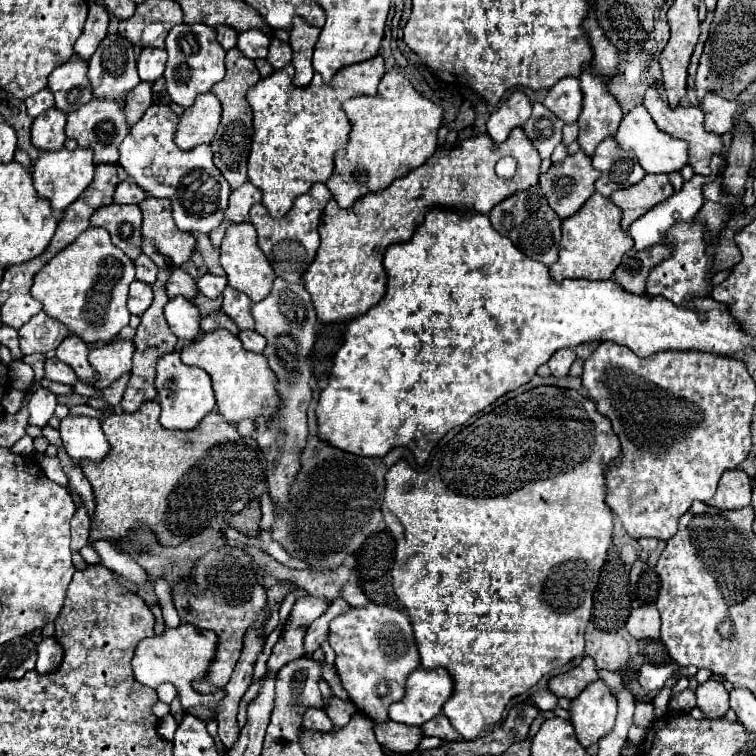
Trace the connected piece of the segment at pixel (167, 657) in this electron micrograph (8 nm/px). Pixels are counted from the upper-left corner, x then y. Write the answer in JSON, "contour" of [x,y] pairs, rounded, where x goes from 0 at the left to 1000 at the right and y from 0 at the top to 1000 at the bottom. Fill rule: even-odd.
{"contour":[[[239,824],[237,829],[229,829],[229,832],[221,829],[213,840],[202,840],[202,843],[184,848],[176,874],[173,874],[176,893],[187,906],[194,906],[200,911],[208,911],[218,901],[229,903],[245,938],[250,938],[255,933],[287,935],[292,922],[298,922],[298,914],[287,914],[282,919],[263,919],[253,906],[255,898],[266,898],[274,893],[274,885],[276,885],[276,877],[282,874],[284,858],[287,858],[287,840],[282,835],[261,832],[253,824]]]}

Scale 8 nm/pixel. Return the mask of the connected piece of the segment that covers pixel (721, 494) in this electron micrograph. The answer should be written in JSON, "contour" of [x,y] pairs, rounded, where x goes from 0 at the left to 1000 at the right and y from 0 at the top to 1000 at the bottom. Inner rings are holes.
{"contour":[[[962,620],[954,628],[948,652],[935,663],[951,673],[980,673],[993,668],[993,634],[983,620]]]}

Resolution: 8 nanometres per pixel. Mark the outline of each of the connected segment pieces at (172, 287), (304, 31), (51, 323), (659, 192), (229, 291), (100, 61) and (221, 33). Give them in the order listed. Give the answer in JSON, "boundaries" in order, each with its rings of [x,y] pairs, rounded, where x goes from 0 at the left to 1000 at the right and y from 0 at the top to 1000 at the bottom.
{"boundaries":[[[[229,356],[229,364],[221,372],[221,390],[229,396],[234,390],[242,390],[245,396],[255,398],[261,393],[261,377],[253,364],[247,364],[242,356]]],[[[398,22],[388,25],[382,60],[388,65],[388,89],[390,89],[388,112],[390,115],[406,115],[414,104],[417,94],[414,94],[414,86],[411,86],[411,75],[414,75],[414,62],[419,57],[422,41],[425,41],[422,36],[409,33]]],[[[49,414],[25,435],[25,454],[33,470],[62,467],[75,462],[75,456],[91,443],[81,425],[65,419],[62,414]]],[[[853,231],[843,245],[816,250],[808,258],[808,266],[821,274],[824,306],[832,303],[832,298],[853,284],[864,271],[872,271],[874,266],[885,263],[890,255],[890,245],[885,242],[882,231]]],[[[303,377],[298,380],[295,411],[303,414],[303,419],[313,427],[316,435],[335,435],[337,433],[337,425],[332,417],[332,403],[335,403],[335,398],[324,388],[319,388]]],[[[142,44],[134,60],[128,62],[128,67],[123,70],[123,75],[118,78],[118,104],[120,104],[123,126],[128,131],[142,128],[142,131],[160,134],[160,128],[187,107],[181,99],[176,60],[165,54],[165,49],[160,49],[157,44]]],[[[292,33],[292,36],[287,36],[287,54],[292,57],[292,62],[295,62],[298,67],[308,65],[308,62],[313,60],[313,41],[308,41],[306,36]]]]}

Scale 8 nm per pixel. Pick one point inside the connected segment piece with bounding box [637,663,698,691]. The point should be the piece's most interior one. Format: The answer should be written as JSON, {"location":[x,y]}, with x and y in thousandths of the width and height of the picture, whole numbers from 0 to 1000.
{"location":[861,894]}

